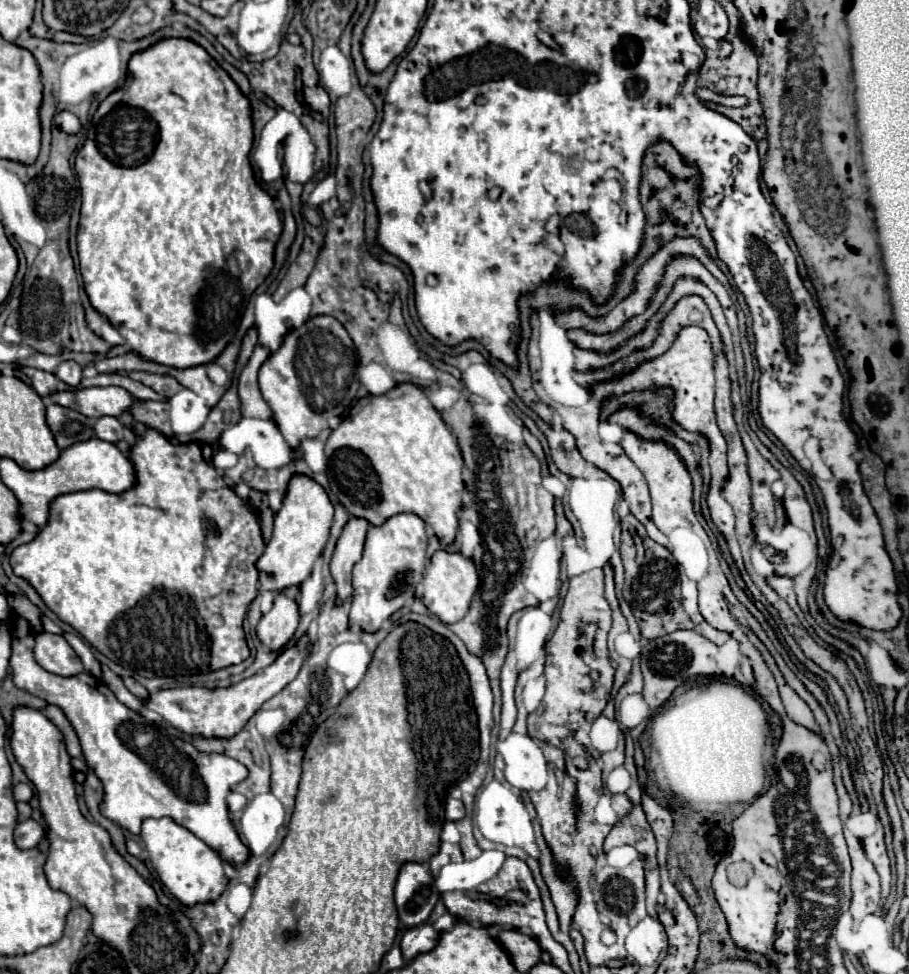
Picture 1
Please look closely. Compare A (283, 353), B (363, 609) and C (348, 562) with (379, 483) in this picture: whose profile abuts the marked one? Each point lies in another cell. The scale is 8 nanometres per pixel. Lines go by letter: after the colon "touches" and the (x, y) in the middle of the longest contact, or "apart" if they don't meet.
A: touches (349, 410)
B: touches (402, 513)
C: touches (362, 518)

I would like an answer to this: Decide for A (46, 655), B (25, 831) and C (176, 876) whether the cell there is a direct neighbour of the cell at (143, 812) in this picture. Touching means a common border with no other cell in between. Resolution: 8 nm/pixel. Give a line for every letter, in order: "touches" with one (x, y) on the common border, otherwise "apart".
A: touches (45, 668)
B: apart
C: touches (183, 827)

